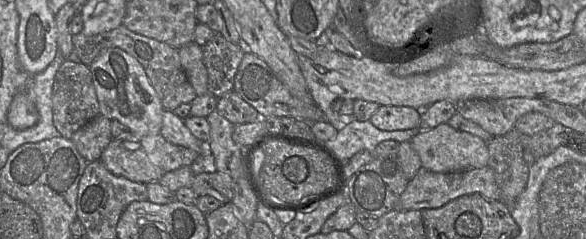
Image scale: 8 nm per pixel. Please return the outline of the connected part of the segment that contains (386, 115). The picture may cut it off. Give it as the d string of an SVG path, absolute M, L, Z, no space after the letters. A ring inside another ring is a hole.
M380 106L369 121L383 131L408 130L419 126L421 115L412 107Z

